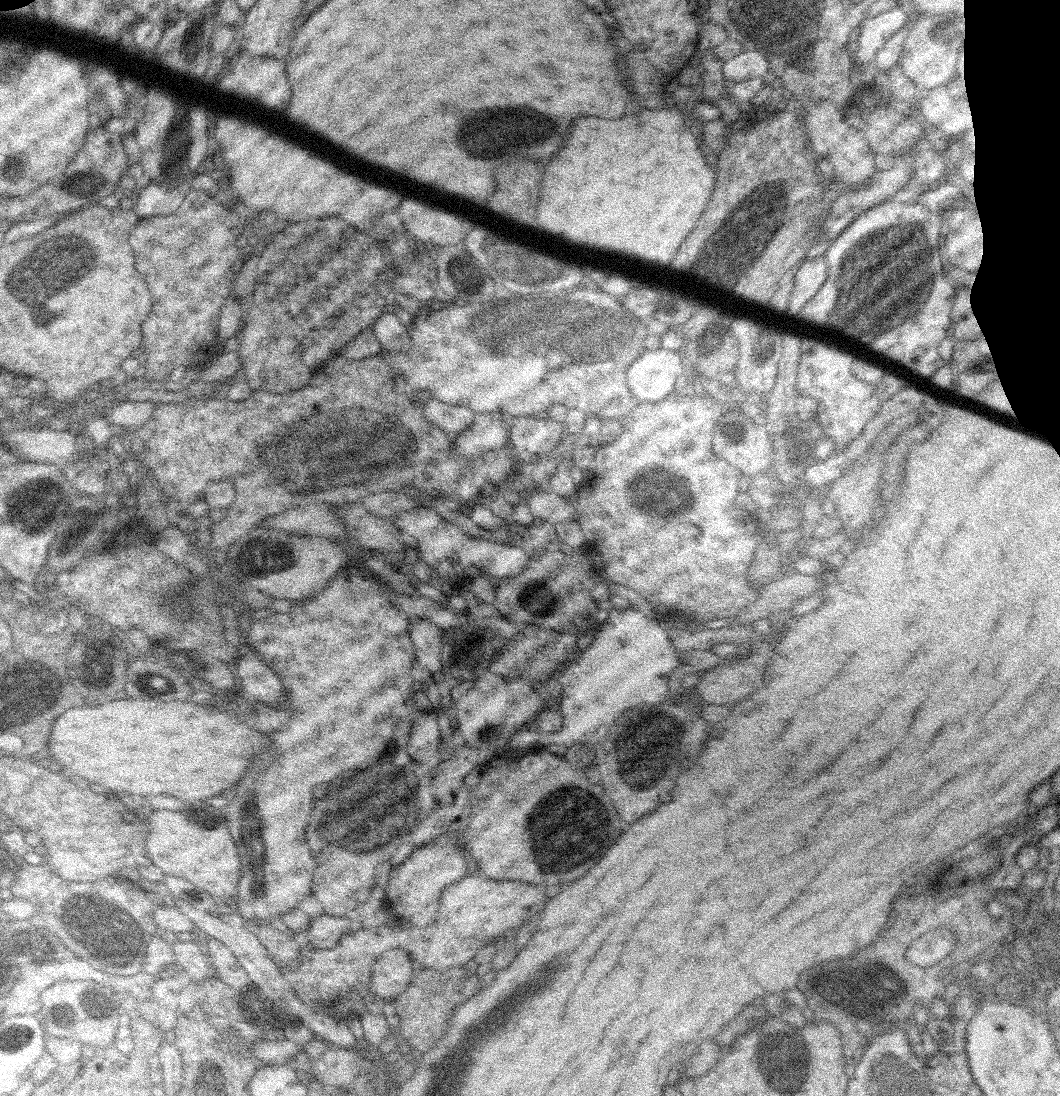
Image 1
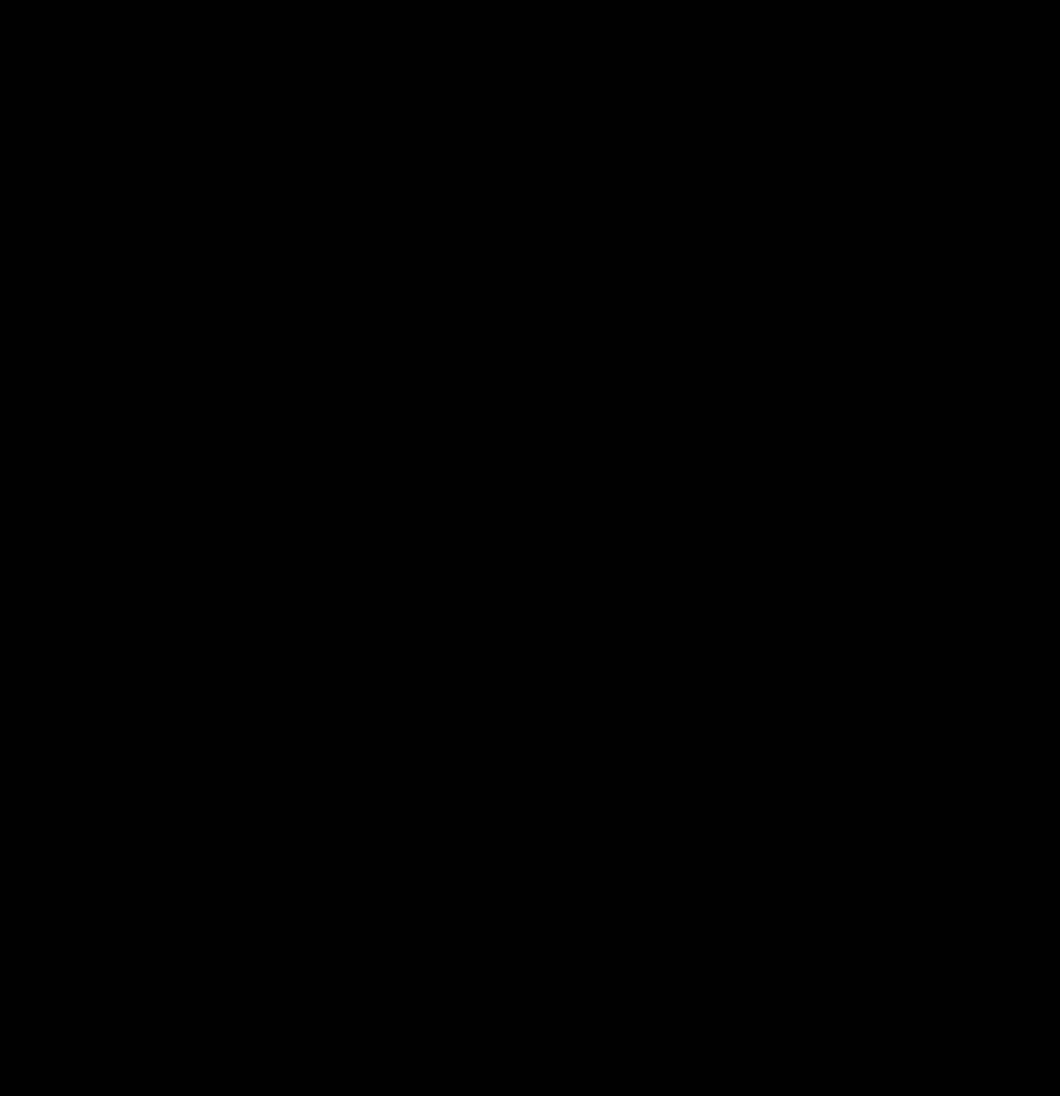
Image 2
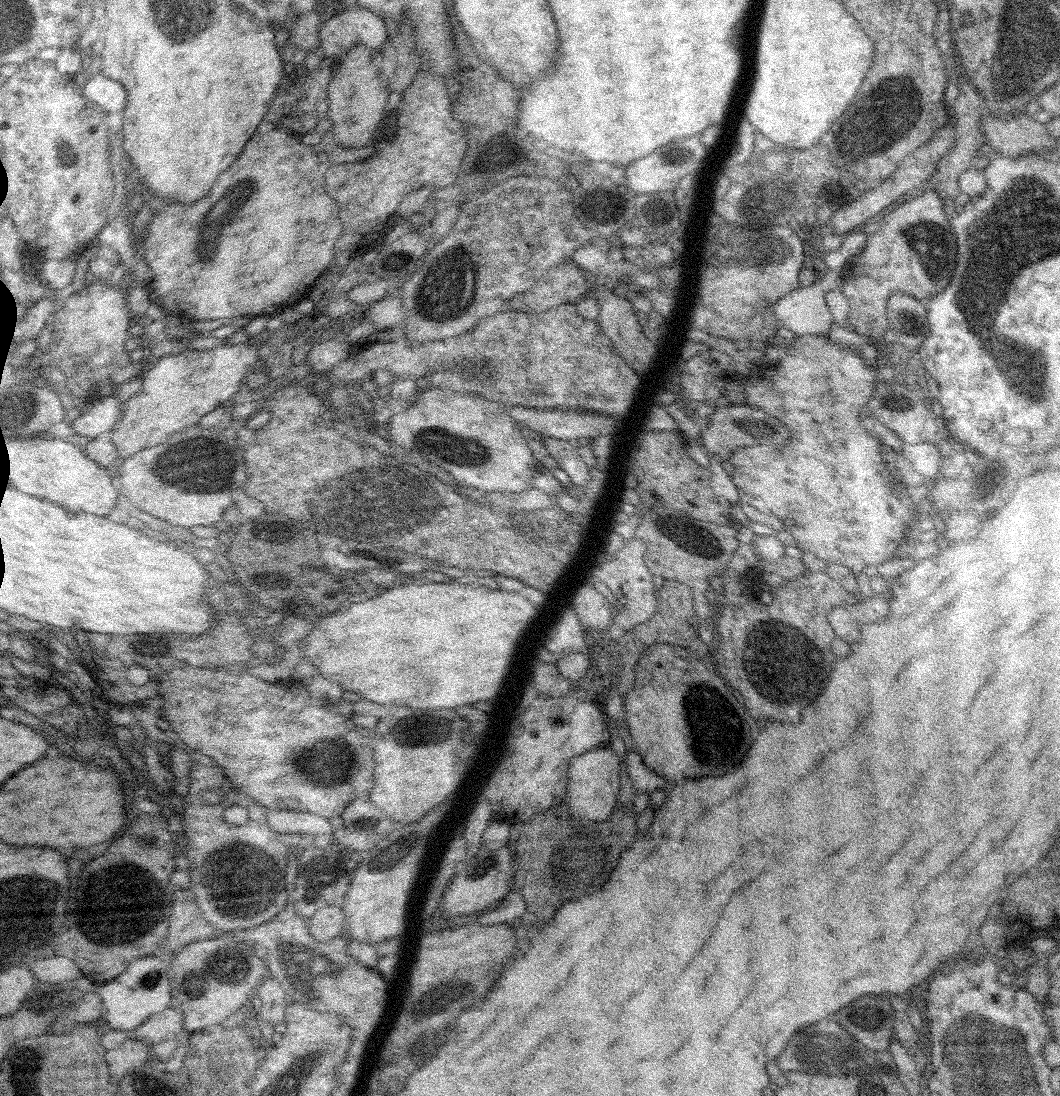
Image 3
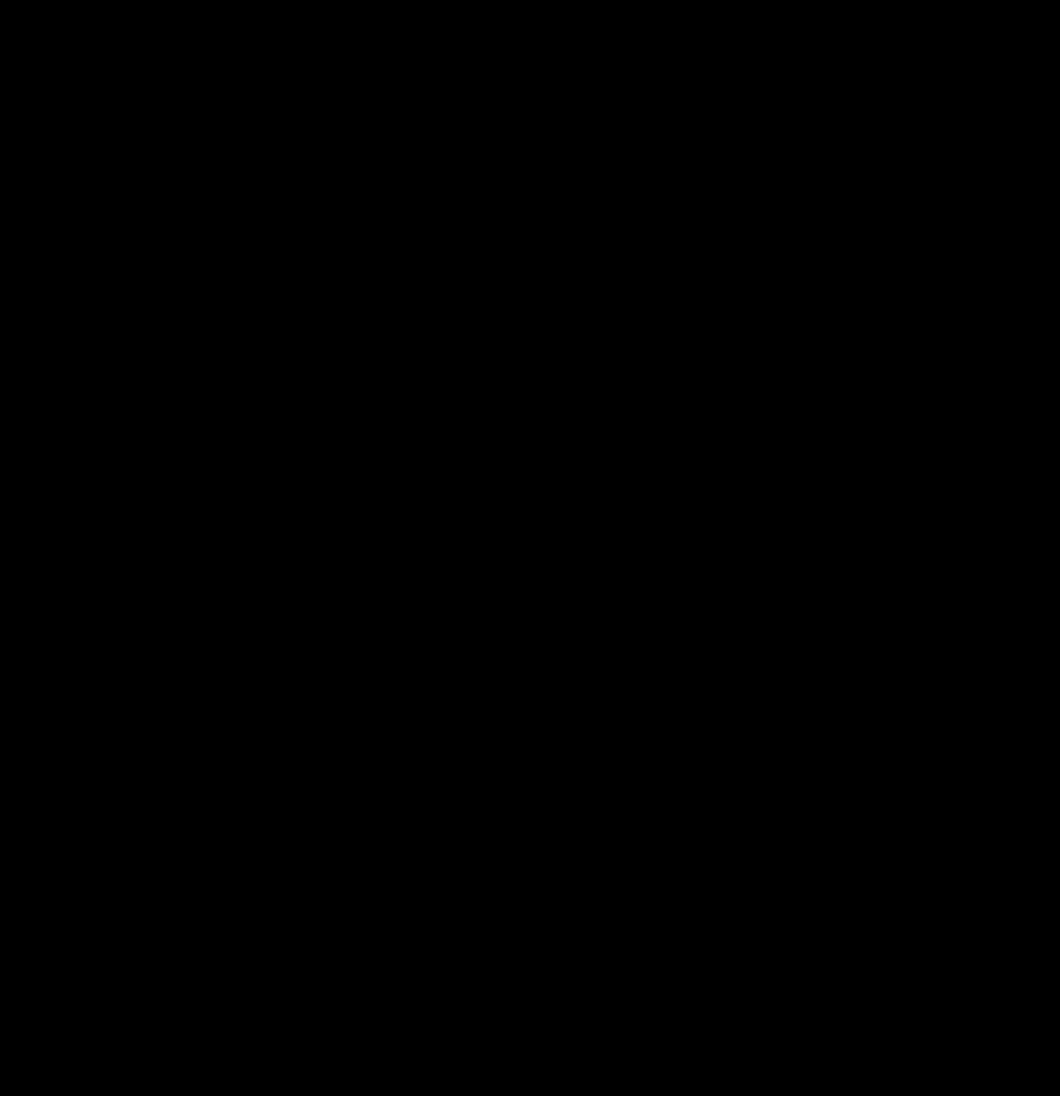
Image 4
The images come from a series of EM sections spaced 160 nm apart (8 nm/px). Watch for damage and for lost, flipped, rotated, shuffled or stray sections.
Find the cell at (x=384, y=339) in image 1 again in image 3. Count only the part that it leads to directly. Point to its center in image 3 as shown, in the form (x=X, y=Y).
(x=618, y=321)

